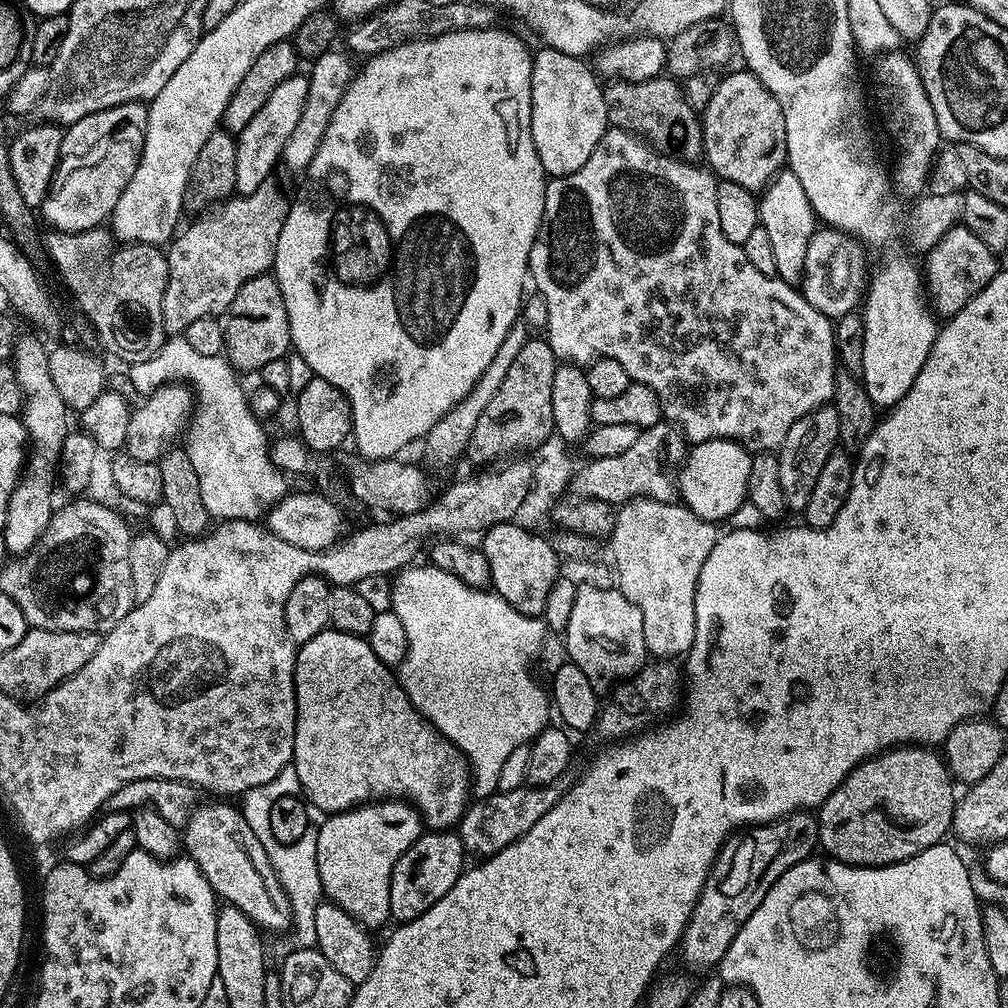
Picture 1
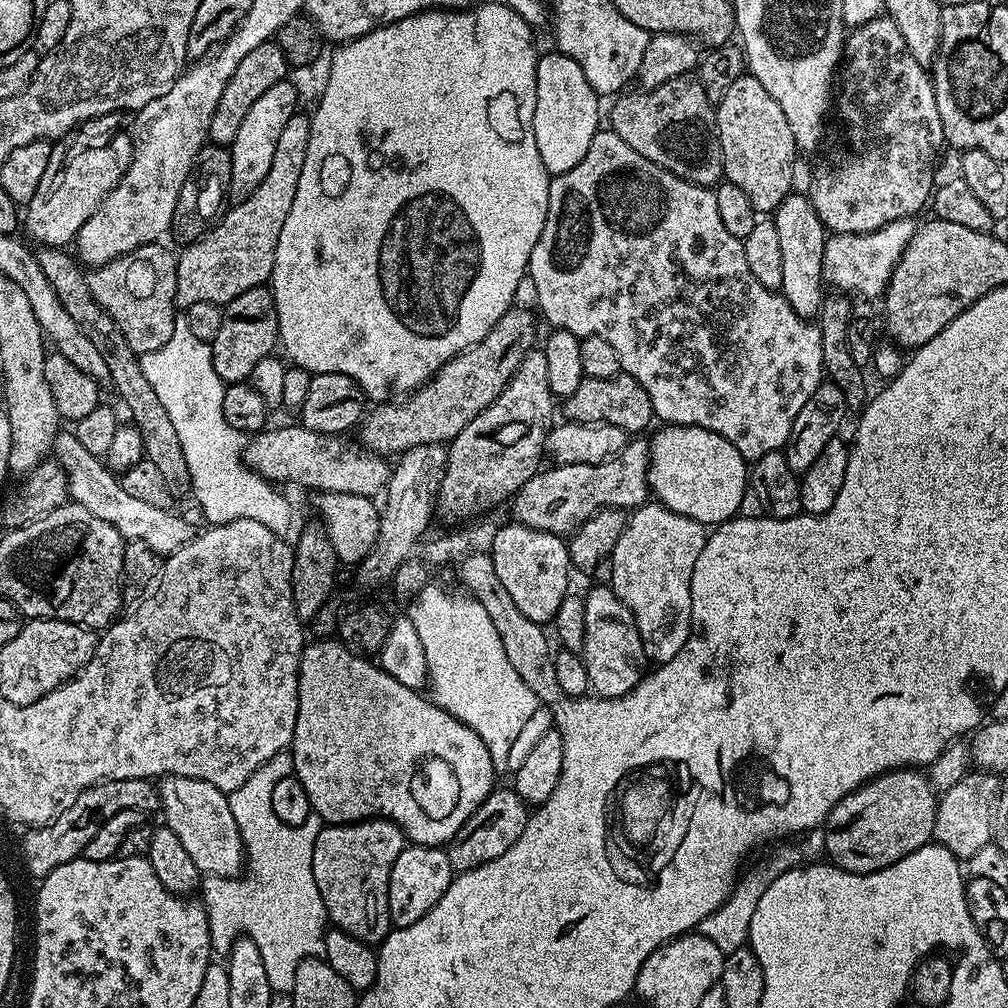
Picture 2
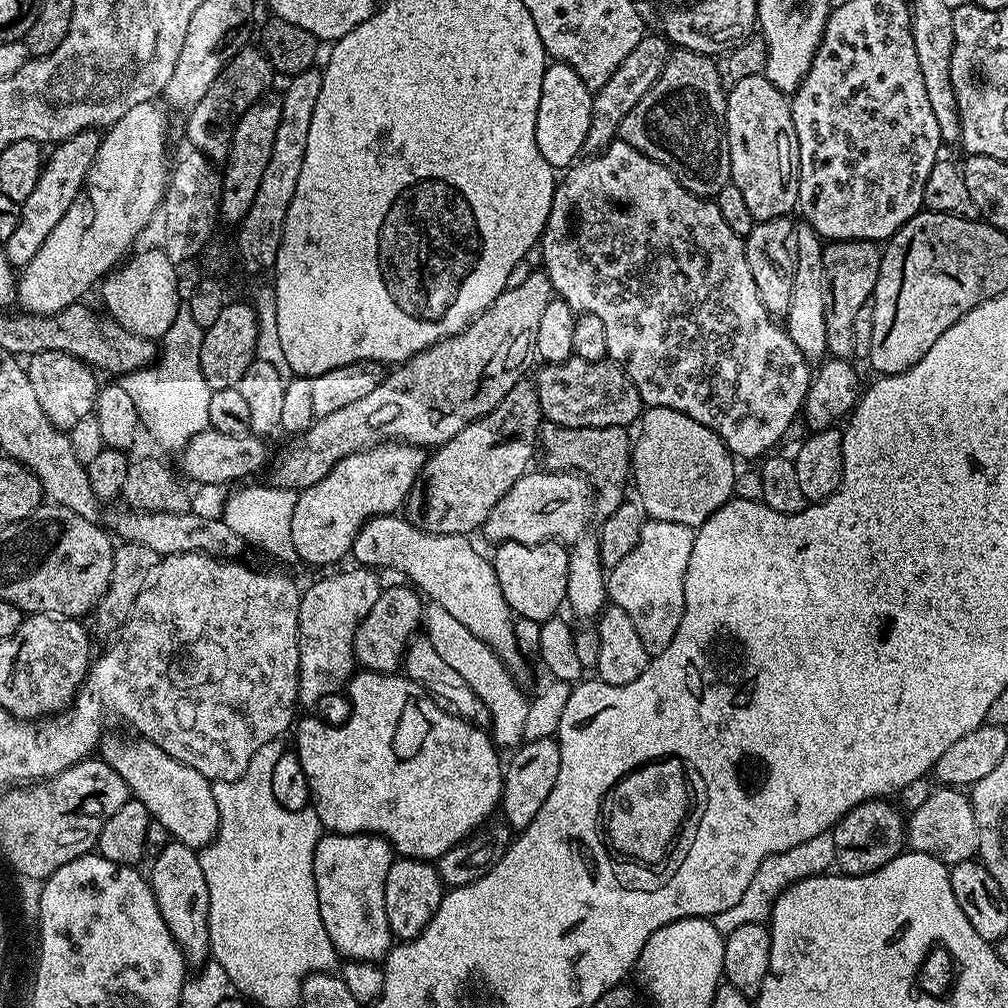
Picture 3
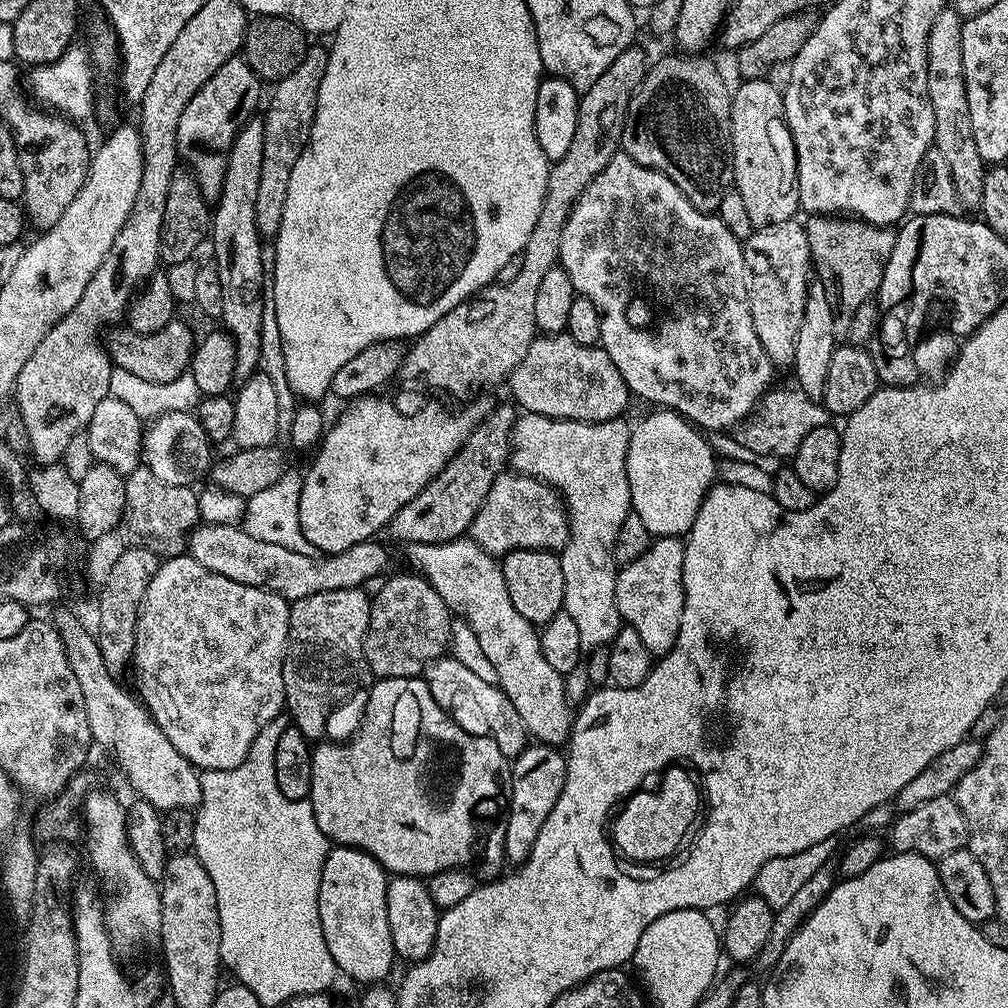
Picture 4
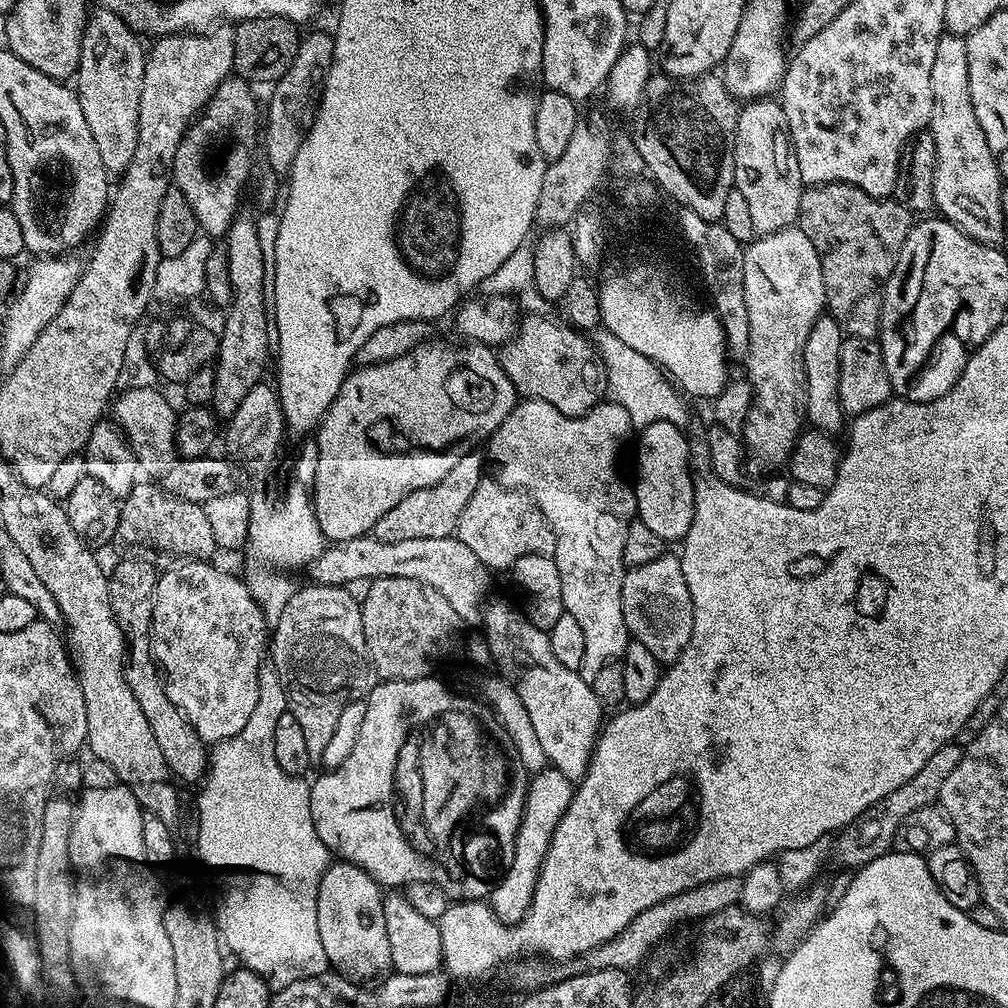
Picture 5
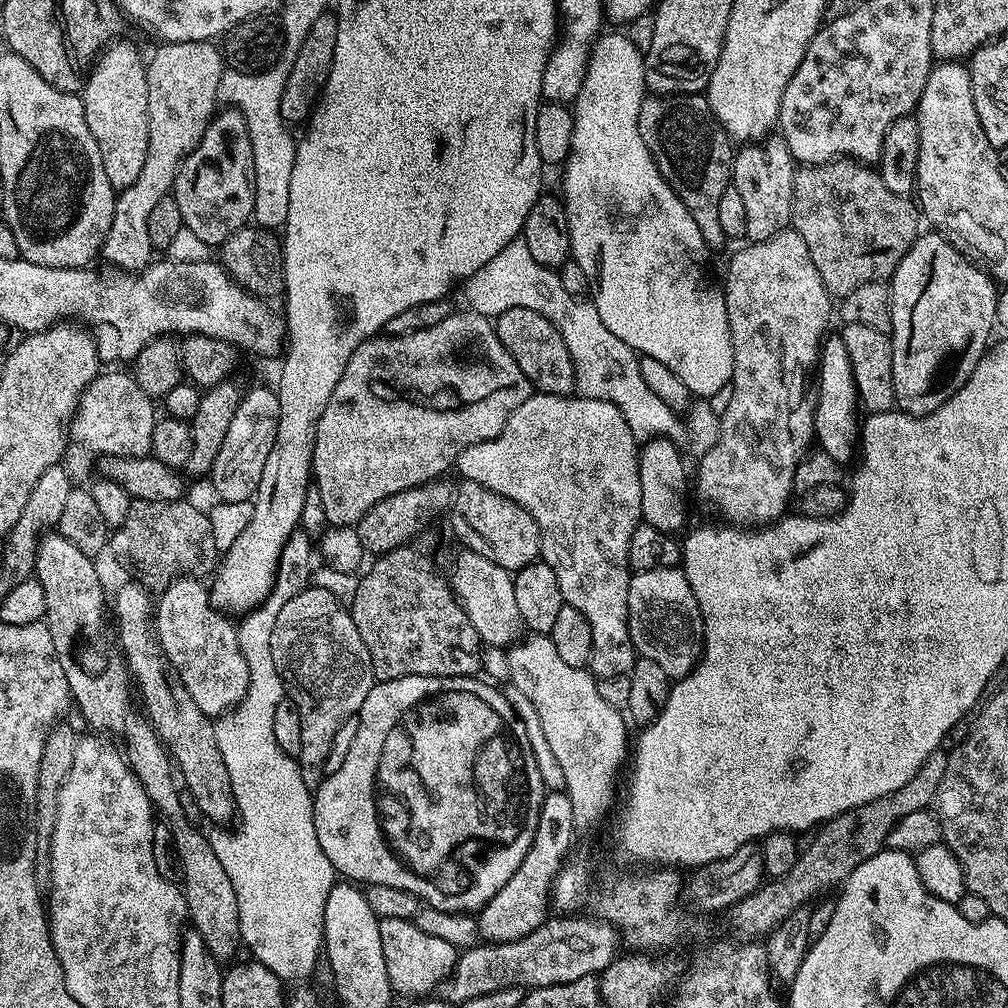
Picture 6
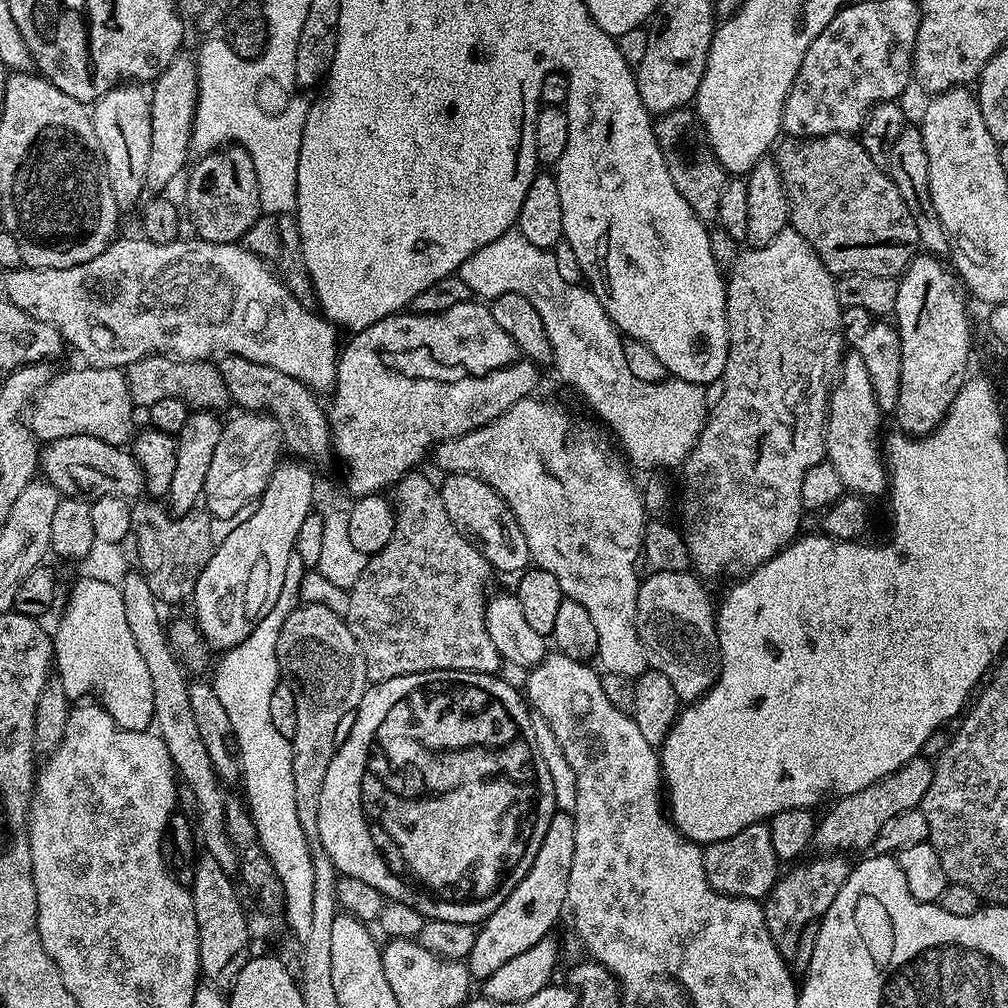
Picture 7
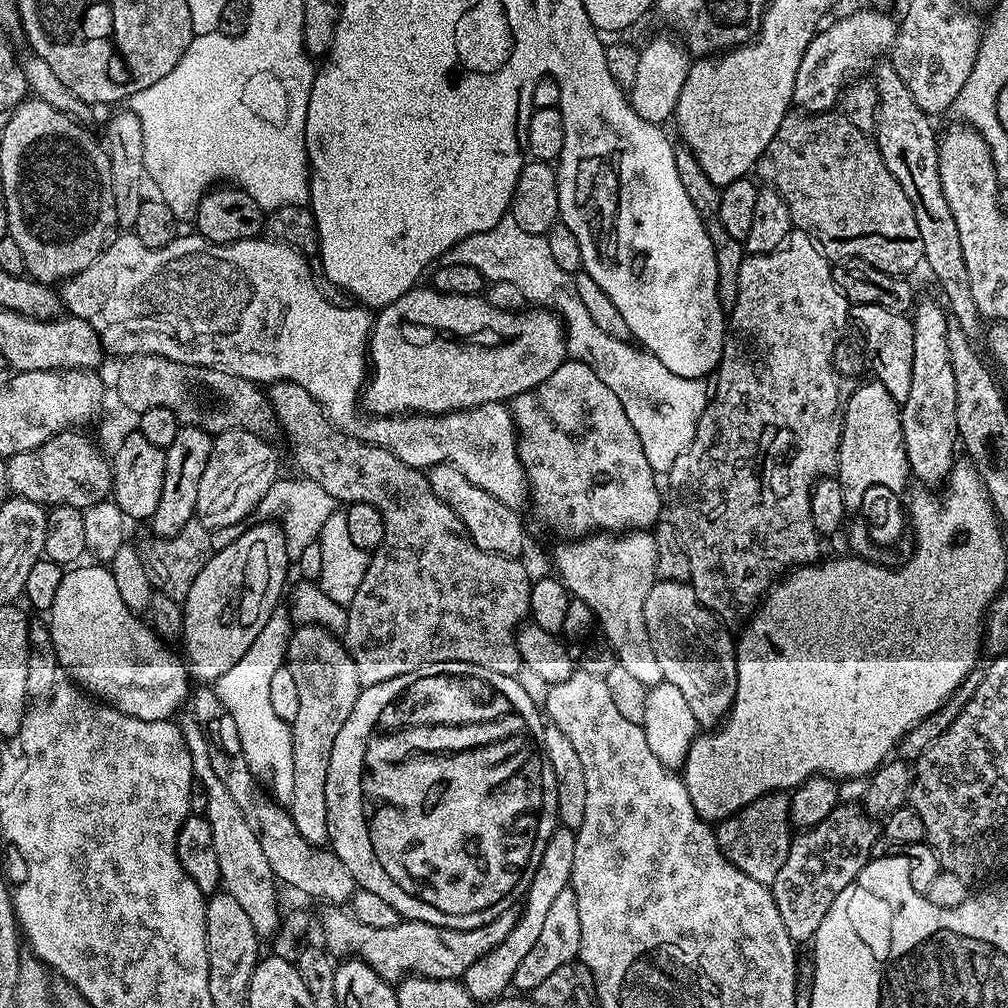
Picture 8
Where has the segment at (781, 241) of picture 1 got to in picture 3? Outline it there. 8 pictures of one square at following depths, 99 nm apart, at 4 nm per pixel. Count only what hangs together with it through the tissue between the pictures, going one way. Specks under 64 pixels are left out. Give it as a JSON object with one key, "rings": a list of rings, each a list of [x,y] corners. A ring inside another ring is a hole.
{"rings":[[[806,222],[795,225],[796,269],[794,270],[794,290],[790,292],[790,306],[786,313],[786,331],[788,337],[798,346],[798,350],[810,362],[825,359],[826,346],[826,310],[828,309],[828,279],[824,269],[825,241]]]}

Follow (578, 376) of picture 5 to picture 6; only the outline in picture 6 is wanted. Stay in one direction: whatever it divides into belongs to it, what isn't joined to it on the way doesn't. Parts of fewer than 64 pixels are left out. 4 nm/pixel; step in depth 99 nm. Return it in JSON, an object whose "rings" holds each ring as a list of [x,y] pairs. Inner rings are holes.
{"rings":[[[514,307],[498,316],[494,327],[507,352],[518,362],[519,369],[537,391],[569,395],[575,389],[576,371],[573,370],[572,355],[549,319],[529,307]]]}

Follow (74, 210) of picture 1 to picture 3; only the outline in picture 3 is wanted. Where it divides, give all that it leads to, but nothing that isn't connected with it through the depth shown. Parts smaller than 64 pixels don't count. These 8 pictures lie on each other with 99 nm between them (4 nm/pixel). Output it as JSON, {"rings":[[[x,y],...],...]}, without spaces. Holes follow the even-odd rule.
{"rings":[[[96,130],[79,132],[69,136],[67,140],[61,140],[55,145],[52,157],[47,157],[46,163],[41,167],[38,186],[34,186],[30,198],[26,198],[20,205],[20,221],[18,227],[14,229],[14,234],[10,234],[8,240],[3,241],[2,251],[6,254],[13,269],[23,270],[28,263],[38,254],[42,242],[50,238],[50,232],[62,222],[66,210],[84,191],[84,185],[88,179],[88,171],[98,154],[101,133]]]}

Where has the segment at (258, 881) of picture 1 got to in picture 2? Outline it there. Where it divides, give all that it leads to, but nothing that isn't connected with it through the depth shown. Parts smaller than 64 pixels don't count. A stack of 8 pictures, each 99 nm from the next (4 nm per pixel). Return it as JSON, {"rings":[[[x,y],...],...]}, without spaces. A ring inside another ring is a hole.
{"rings":[[[165,776],[158,787],[163,823],[178,834],[182,847],[190,853],[200,873],[204,876],[239,877],[246,857],[238,824],[234,822],[234,814],[230,814],[228,793],[218,790],[218,786],[210,782],[202,782],[202,778],[185,776]]]}

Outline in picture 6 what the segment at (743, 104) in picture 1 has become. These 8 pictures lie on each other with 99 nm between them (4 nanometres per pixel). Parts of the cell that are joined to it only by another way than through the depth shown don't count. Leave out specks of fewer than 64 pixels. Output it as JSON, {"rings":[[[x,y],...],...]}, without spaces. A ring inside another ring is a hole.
{"rings":[[[769,134],[763,140],[748,142],[735,153],[732,161],[731,187],[738,190],[746,209],[746,237],[749,241],[765,240],[785,231],[792,223],[794,178],[798,165],[784,137]]]}

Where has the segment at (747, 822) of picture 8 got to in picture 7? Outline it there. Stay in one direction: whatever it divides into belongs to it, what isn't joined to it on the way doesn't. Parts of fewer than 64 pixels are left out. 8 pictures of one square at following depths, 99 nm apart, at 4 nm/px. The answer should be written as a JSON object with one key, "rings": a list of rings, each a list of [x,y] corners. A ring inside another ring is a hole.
{"rings":[[[764,822],[746,826],[746,830],[738,830],[738,834],[704,848],[706,878],[715,892],[725,892],[727,896],[763,901],[777,882],[776,867],[772,832]]]}

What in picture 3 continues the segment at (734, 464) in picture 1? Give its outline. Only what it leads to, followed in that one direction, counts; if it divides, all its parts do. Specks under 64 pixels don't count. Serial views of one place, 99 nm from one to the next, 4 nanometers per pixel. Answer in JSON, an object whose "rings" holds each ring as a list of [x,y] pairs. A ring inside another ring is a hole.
{"rings":[[[645,407],[643,413],[638,420],[638,427],[640,426],[640,433],[635,433],[634,443],[632,446],[632,459],[630,461],[630,480],[634,485],[636,483],[636,492],[638,503],[644,509],[645,517],[661,520],[662,522],[678,522],[682,526],[690,529],[697,529],[701,524],[706,522],[706,518],[710,518],[710,514],[714,514],[714,510],[718,510],[727,500],[733,499],[735,482],[738,475],[738,468],[735,468],[734,457],[729,452],[728,447],[725,446],[723,438],[718,434],[714,434],[714,430],[710,430],[706,426],[702,426],[702,422],[694,422],[694,418],[690,418],[686,414],[682,414],[678,410],[670,410],[669,408],[650,408]]]}

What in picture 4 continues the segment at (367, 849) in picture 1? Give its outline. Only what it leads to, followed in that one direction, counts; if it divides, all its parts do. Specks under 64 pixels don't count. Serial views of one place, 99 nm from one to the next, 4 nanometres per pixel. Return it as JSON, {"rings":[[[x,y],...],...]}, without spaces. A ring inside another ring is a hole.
{"rings":[[[336,846],[329,851],[326,862],[322,866],[322,878],[320,879],[320,889],[318,890],[318,918],[322,922],[322,934],[326,938],[326,950],[330,950],[330,958],[334,958],[337,969],[341,973],[344,972],[352,980],[361,980],[361,985],[372,986],[380,980],[392,968],[392,963],[397,963],[398,957],[394,950],[394,942],[390,938],[390,922],[386,918],[386,890],[388,889],[389,873],[376,861],[369,852],[364,852],[361,848],[346,848]]]}

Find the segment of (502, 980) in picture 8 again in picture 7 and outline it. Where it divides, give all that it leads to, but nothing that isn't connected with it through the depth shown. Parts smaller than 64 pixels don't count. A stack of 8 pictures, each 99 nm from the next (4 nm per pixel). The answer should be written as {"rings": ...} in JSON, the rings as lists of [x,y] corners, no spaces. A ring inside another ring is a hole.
{"rings":[[[557,810],[550,818],[550,826],[546,830],[546,838],[542,838],[542,846],[538,846],[538,854],[534,858],[534,866],[526,870],[526,878],[514,886],[510,898],[494,910],[474,938],[474,946],[466,958],[468,973],[473,981],[482,982],[494,970],[506,966],[510,958],[522,954],[522,950],[530,950],[534,942],[553,931],[552,927],[560,920],[568,898],[570,882],[570,865],[574,862],[574,826],[576,818],[573,813]]]}

